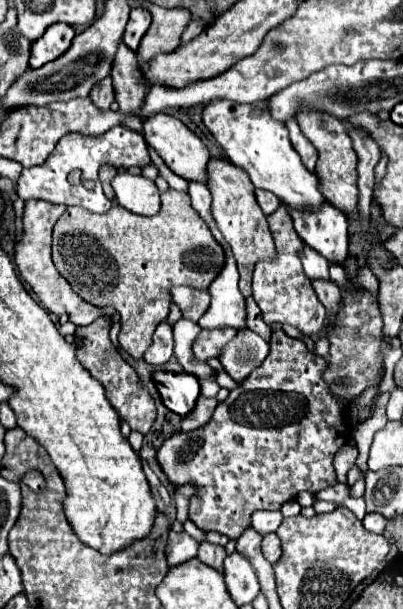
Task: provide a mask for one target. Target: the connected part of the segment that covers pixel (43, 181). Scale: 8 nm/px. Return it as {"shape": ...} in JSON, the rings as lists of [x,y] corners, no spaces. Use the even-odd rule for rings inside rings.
{"shape":[[[115,126],[111,128],[107,134],[97,136],[97,138],[81,138],[79,134],[67,134],[57,148],[53,150],[53,154],[45,160],[43,166],[33,166],[33,168],[23,168],[19,180],[17,180],[17,194],[23,200],[47,200],[53,204],[65,204],[65,206],[83,206],[91,212],[103,214],[111,208],[111,202],[105,198],[101,182],[99,182],[99,168],[103,164],[111,164],[115,168],[129,168],[129,166],[147,166],[149,160],[149,152],[147,152],[147,144],[145,138],[129,128],[123,126]],[[71,170],[81,170],[81,178],[83,180],[93,180],[95,188],[87,190],[85,186],[71,186],[67,182],[67,174]]]}

